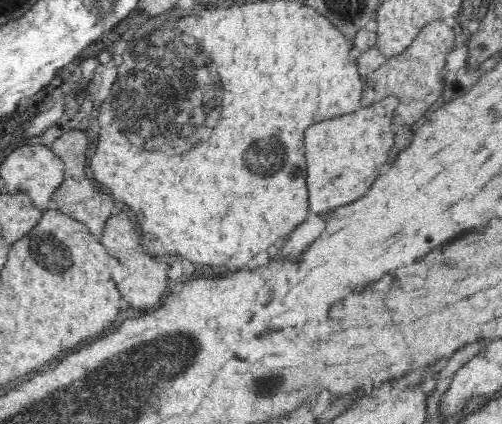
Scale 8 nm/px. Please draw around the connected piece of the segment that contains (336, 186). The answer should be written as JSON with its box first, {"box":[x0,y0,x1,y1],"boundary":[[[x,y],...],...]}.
{"box":[306,95,400,214],"boundary":[[[388,95],[382,100],[358,110],[322,120],[306,128],[306,160],[308,160],[308,194],[310,212],[322,214],[326,210],[350,204],[362,198],[380,174],[380,168],[388,162],[388,154],[394,144],[390,129],[394,111],[400,104],[398,97]]]}

